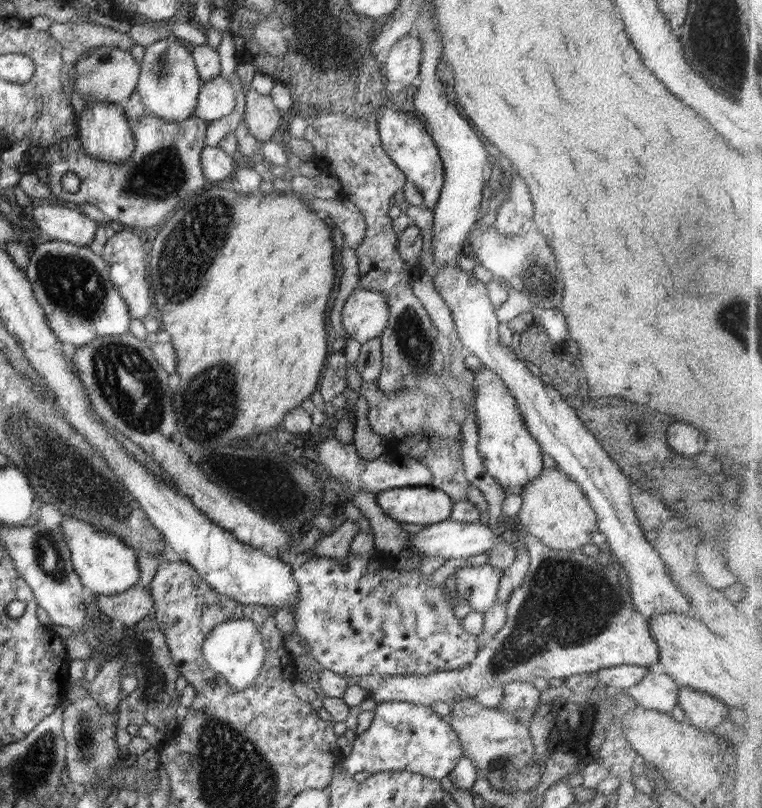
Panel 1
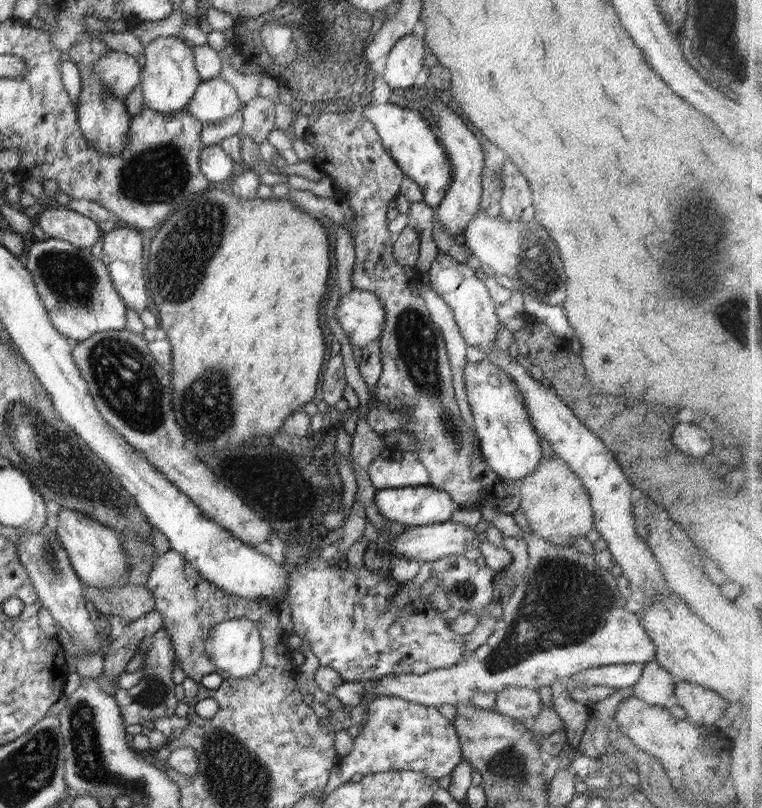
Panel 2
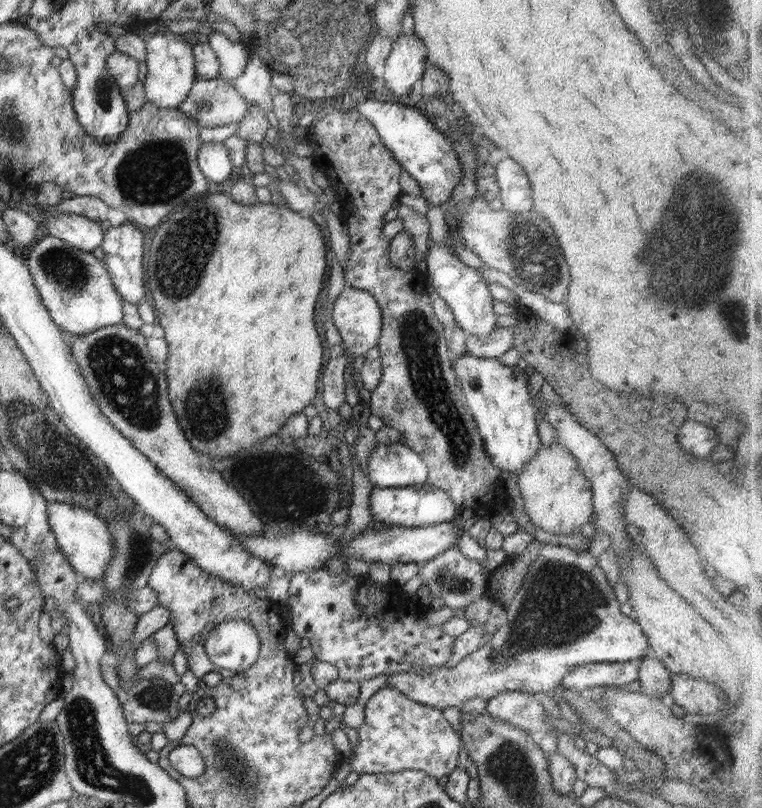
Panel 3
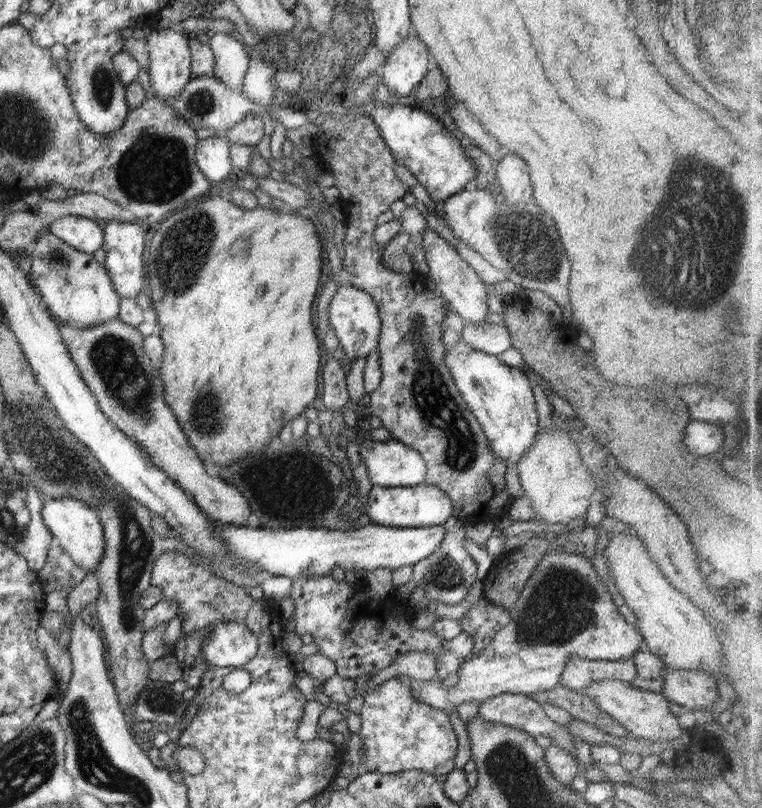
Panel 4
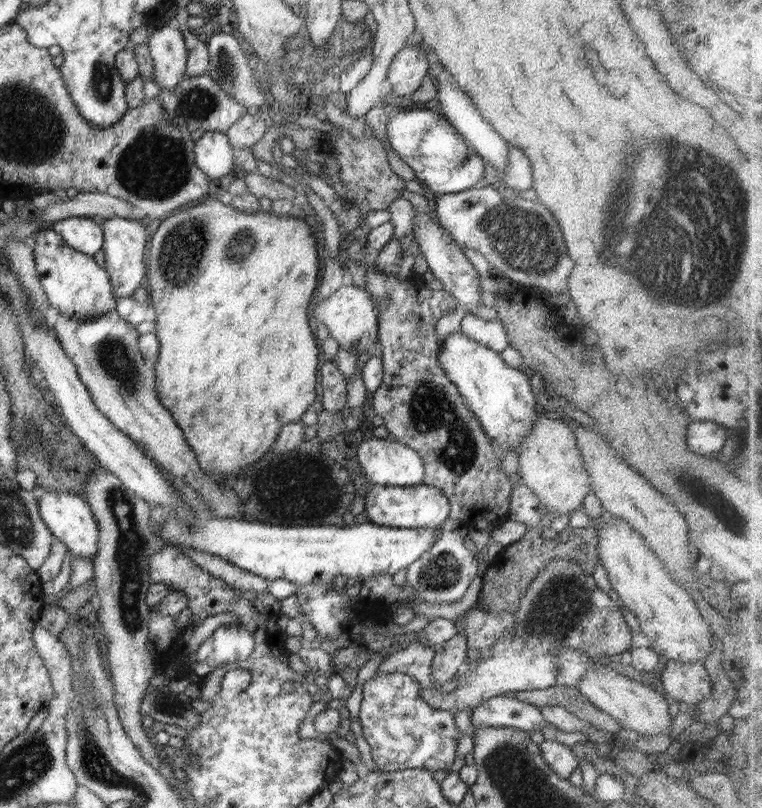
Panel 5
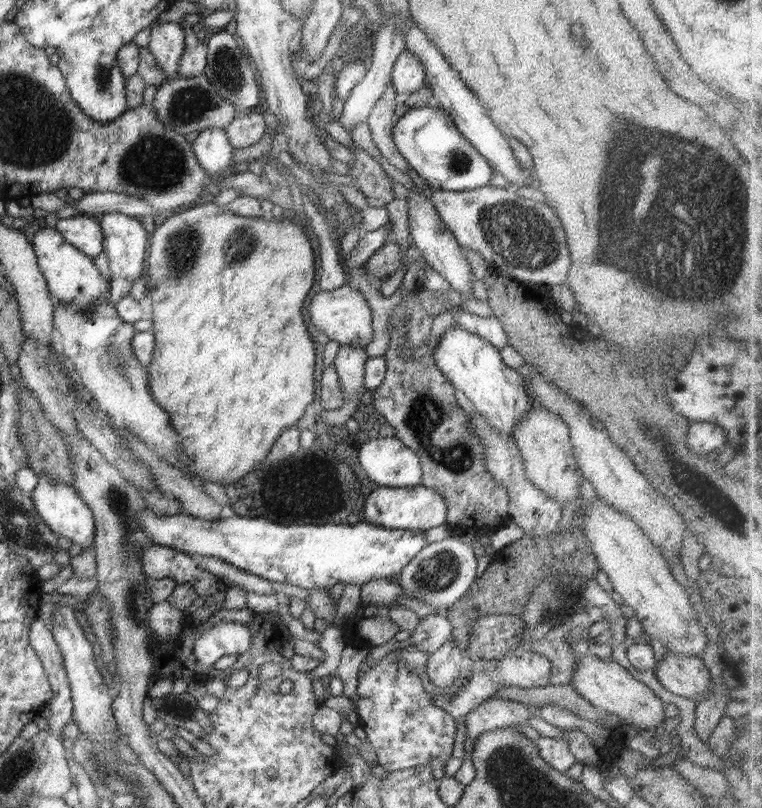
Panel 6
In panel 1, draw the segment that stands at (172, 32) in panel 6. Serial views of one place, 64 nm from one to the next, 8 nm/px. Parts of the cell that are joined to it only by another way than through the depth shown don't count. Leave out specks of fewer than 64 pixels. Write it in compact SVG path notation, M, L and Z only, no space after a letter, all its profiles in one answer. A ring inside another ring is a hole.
M174 37L158 40L145 48L136 90L150 114L168 122L180 122L194 114L203 80L199 77L191 50Z

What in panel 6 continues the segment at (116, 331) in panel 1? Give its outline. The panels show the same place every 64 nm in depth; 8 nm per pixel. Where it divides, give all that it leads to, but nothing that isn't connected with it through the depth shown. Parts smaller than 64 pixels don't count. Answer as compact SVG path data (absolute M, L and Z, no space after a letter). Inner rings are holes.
M40 228L31 244L37 258L37 266L46 279L54 302L66 303L74 307L76 312L84 312L89 310L90 305L99 303L102 299L107 300L110 282L94 265L94 260L72 247L72 244L68 244L56 228Z

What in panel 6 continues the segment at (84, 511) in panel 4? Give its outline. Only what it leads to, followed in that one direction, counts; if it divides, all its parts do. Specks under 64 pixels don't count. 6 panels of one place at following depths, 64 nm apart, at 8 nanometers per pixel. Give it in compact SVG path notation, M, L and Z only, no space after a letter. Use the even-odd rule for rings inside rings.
M48 475L38 476L37 484L30 493L36 512L58 535L70 538L72 543L81 544L86 550L95 537L95 518L90 507L80 498L72 485L64 481L53 481Z

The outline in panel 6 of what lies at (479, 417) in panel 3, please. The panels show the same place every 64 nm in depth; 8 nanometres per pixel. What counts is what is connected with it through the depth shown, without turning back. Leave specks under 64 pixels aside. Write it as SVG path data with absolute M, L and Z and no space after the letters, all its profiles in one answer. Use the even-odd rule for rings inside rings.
M460 326L448 328L434 344L433 359L453 386L470 399L472 406L487 420L493 431L513 436L515 426L533 406L534 400L526 376L504 364L500 351L493 344Z

